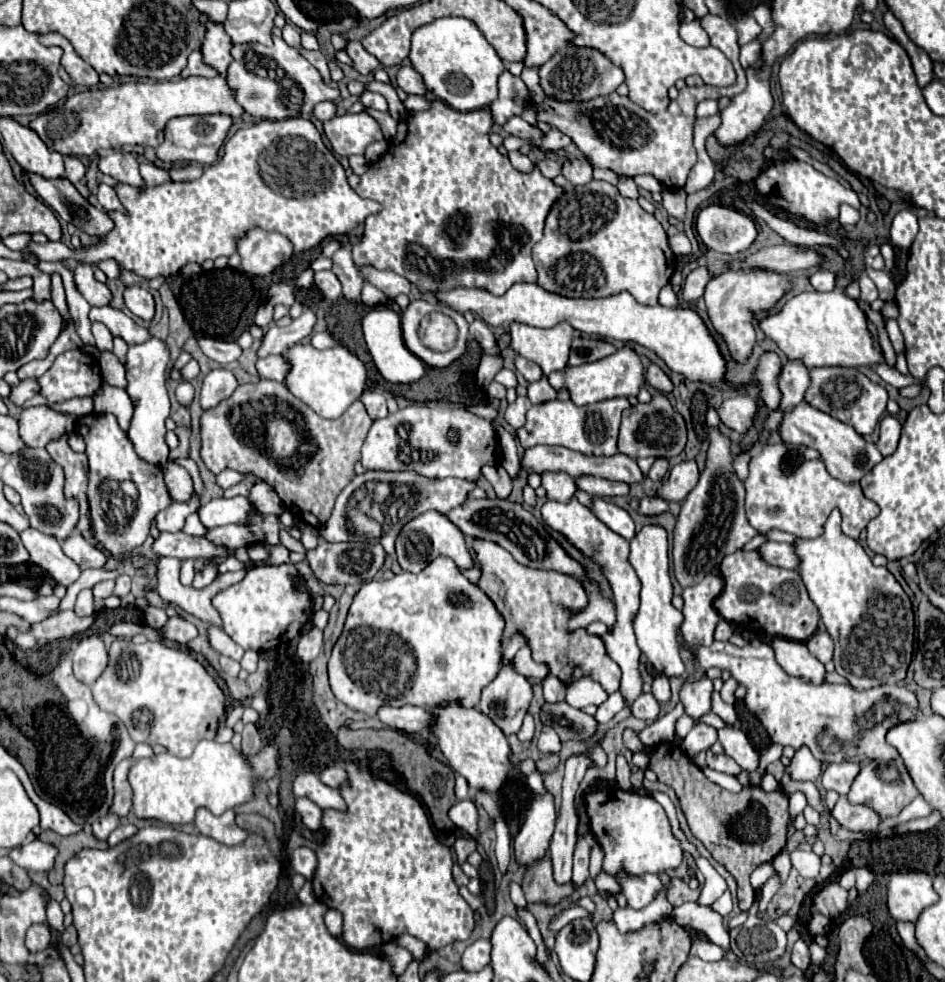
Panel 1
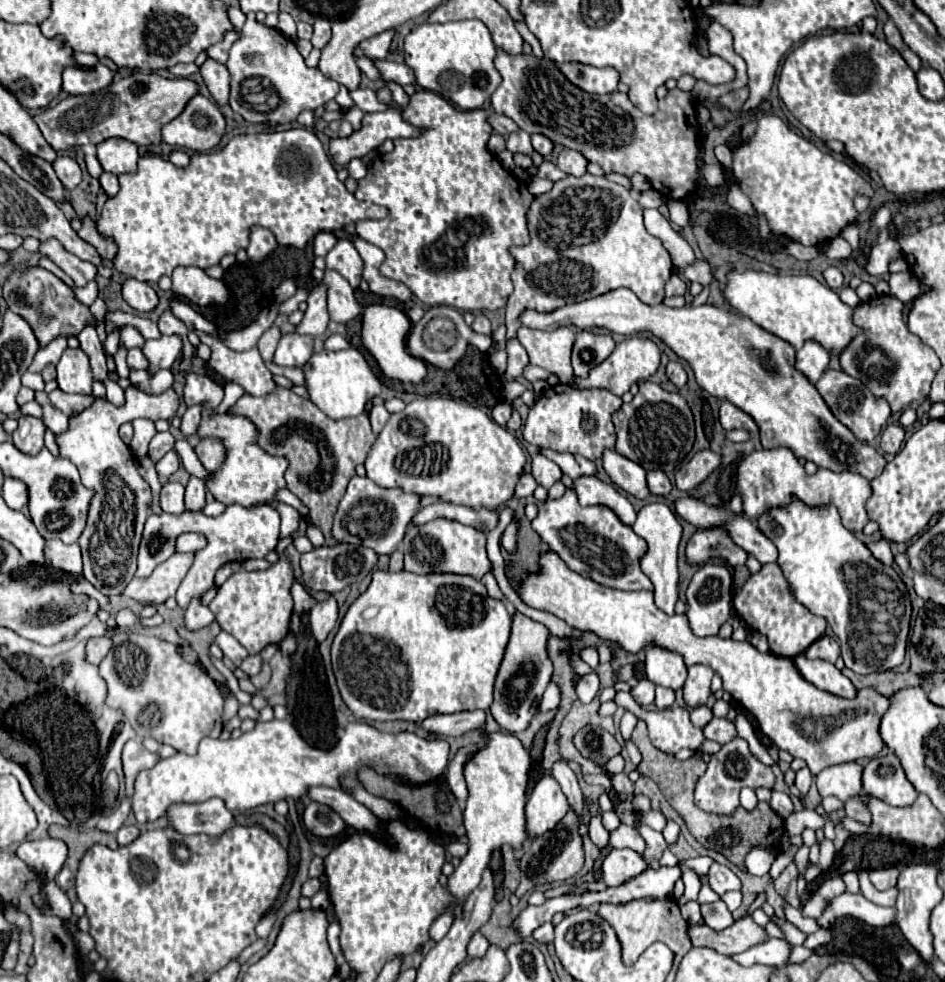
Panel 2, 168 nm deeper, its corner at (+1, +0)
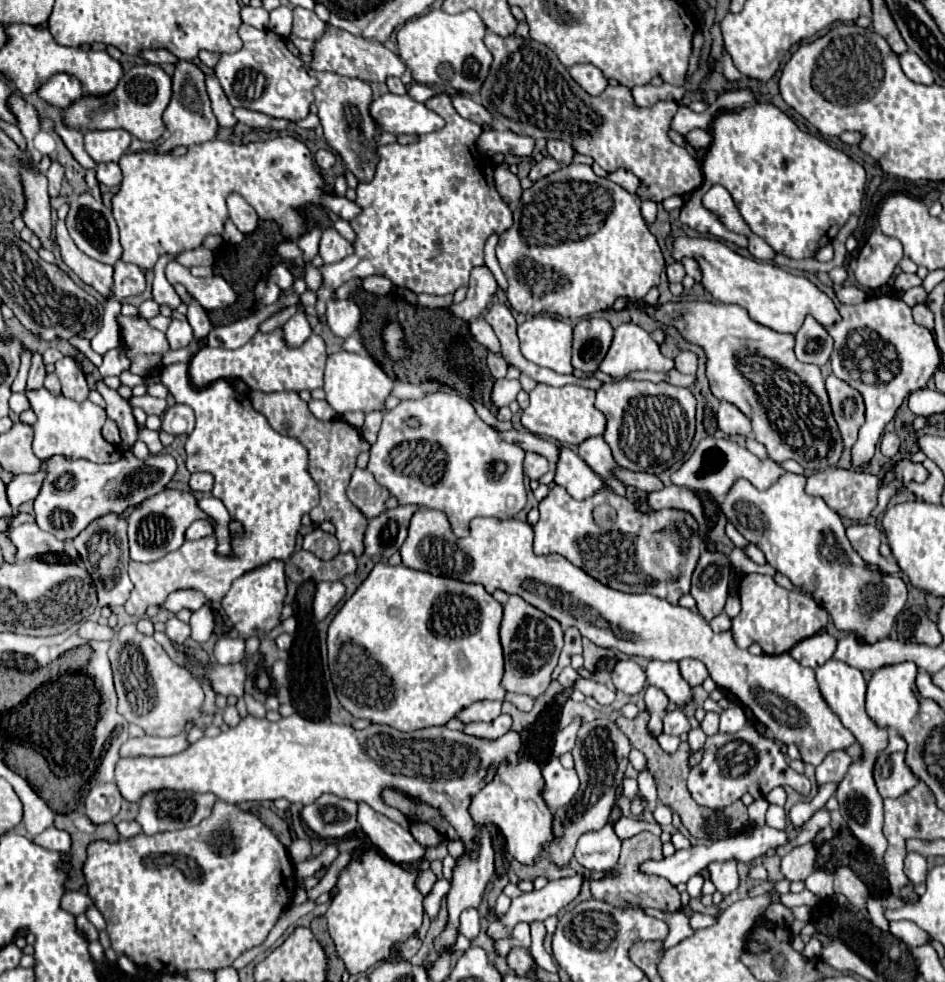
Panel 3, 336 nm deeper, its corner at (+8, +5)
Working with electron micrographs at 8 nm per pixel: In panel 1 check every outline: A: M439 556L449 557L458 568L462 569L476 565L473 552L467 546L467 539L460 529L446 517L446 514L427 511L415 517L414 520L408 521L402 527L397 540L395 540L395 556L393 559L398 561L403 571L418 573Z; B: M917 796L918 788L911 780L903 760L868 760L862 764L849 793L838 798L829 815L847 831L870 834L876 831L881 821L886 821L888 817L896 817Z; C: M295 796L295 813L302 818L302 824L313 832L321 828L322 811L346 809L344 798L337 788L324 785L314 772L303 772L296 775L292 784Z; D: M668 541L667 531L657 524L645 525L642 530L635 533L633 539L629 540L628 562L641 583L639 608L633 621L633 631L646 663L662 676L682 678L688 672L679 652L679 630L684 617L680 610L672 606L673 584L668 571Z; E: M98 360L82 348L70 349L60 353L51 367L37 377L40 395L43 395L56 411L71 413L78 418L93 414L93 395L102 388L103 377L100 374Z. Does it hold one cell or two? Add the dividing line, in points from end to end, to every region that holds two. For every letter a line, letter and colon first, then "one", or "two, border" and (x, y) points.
A: one
B: two, border (846, 796), (854, 804), (861, 803), (869, 807), (877, 815), (880, 822)
C: two, border (295, 797), (305, 796), (323, 809)
D: one
E: two, border (92, 396), (76, 396), (51, 404)

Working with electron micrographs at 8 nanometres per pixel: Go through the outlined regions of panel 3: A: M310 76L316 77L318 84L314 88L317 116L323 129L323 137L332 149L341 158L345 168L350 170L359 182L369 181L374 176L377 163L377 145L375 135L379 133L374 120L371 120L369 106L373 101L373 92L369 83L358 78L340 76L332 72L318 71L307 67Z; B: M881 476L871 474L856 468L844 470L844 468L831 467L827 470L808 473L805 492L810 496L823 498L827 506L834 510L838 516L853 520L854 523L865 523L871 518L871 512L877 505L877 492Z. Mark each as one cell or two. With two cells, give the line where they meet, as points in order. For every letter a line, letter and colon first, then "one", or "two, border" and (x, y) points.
A: one
B: one

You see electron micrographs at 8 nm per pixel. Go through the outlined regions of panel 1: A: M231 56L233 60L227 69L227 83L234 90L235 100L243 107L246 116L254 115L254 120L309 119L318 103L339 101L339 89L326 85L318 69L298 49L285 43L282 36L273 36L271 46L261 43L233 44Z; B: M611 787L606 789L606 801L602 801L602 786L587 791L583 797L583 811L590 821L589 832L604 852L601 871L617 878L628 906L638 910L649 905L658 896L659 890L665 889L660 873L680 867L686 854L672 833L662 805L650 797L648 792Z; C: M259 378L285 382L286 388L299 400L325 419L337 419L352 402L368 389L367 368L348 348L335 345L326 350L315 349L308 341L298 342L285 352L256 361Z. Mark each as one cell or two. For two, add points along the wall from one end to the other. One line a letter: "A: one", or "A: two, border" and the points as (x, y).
A: one
B: two, border (658, 875), (647, 873), (641, 876), (630, 876), (622, 873), (617, 878)
C: two, border (281, 354), (288, 365), (287, 373), (284, 377), (285, 381)

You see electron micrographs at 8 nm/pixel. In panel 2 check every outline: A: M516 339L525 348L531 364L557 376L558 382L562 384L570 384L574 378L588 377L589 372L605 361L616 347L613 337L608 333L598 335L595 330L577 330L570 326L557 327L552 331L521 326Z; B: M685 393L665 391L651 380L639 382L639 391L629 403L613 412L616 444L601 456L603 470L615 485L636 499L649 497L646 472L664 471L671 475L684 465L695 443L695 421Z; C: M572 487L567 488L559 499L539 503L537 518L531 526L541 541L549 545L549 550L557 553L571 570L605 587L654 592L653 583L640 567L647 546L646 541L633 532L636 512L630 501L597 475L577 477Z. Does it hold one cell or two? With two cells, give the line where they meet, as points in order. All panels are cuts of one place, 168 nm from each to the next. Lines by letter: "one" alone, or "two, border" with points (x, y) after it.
A: two, border (577, 330), (571, 350), (571, 365), (574, 377)
B: two, border (613, 449), (638, 463), (646, 471)
C: two, border (573, 488), (572, 490), (582, 505), (605, 504), (623, 522), (631, 526)

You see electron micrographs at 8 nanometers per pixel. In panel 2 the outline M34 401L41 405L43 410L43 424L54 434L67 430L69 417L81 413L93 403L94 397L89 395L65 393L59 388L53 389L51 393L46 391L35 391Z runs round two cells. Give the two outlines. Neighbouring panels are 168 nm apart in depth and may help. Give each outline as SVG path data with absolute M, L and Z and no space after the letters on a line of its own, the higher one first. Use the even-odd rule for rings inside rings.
M59 388L53 389L49 393L49 398L53 405L67 417L81 413L83 409L87 409L94 401L93 396L65 393Z
M35 391L34 401L41 405L43 410L42 421L46 428L48 427L54 434L67 430L69 417L53 405L46 391Z

